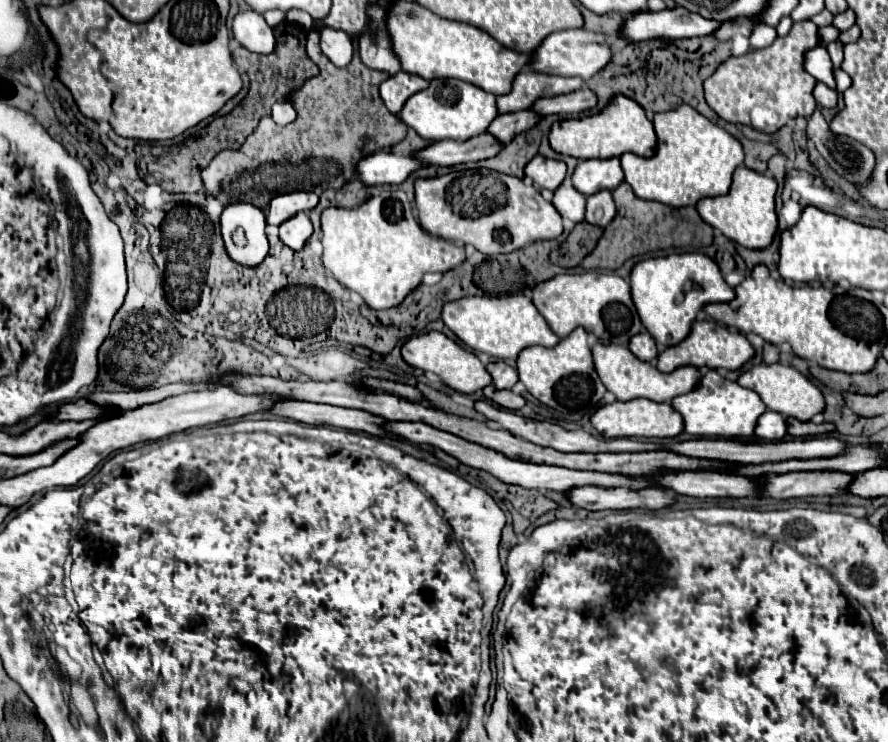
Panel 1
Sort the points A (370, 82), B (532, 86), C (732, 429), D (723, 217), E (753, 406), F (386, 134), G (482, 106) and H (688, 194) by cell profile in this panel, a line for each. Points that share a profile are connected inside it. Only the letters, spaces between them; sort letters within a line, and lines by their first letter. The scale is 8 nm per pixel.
A F
B
C E
D
G
H

